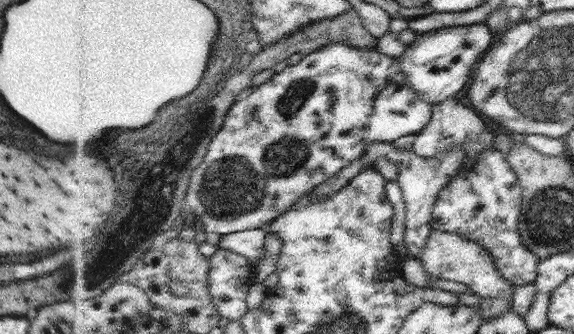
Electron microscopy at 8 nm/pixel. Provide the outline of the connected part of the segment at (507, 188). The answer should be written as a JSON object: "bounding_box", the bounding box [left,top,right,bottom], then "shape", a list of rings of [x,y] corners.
{"bounding_box":[435,146,540,287],"shape":[[[490,146],[466,172],[460,172],[448,186],[440,192],[436,202],[435,230],[458,233],[484,245],[500,269],[500,273],[518,287],[536,283],[540,260],[520,239],[518,217],[522,205],[522,186],[518,174],[500,148]]]}

